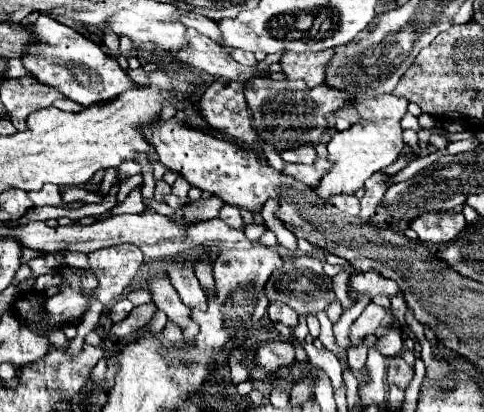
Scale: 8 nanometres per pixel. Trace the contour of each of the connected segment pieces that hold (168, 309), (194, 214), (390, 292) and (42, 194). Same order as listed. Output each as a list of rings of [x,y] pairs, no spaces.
[[[156,277],[150,281],[150,293],[152,293],[152,299],[154,303],[158,305],[160,311],[164,311],[168,315],[170,321],[174,321],[182,333],[184,333],[184,339],[186,341],[194,341],[194,337],[198,335],[198,325],[192,321],[190,317],[190,307],[186,307],[176,289],[172,287],[170,279],[168,277]]]
[[[208,197],[208,199],[198,199],[182,207],[182,221],[184,223],[194,223],[194,221],[206,221],[218,217],[218,211],[224,203],[218,201],[218,197]]]
[[[350,273],[348,287],[352,291],[350,301],[354,303],[360,299],[360,295],[368,295],[370,299],[374,299],[376,295],[386,295],[388,299],[392,299],[400,293],[394,281],[384,281],[384,277],[380,277],[378,273]]]
[[[44,185],[40,191],[28,193],[28,197],[32,197],[32,201],[36,201],[38,207],[42,207],[42,205],[60,205],[62,203],[60,189],[56,185]]]

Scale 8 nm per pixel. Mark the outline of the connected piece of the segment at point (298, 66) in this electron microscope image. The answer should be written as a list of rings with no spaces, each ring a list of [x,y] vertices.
[[[326,49],[320,53],[284,51],[278,63],[282,65],[282,73],[286,75],[286,79],[290,79],[290,81],[302,79],[312,89],[312,87],[324,83],[324,69],[326,69],[328,61],[332,59],[332,53],[334,53],[334,49]]]

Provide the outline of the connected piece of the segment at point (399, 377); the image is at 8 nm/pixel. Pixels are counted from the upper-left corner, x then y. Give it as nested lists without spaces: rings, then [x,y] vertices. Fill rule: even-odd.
[[[392,357],[390,359],[390,367],[388,367],[388,383],[390,385],[394,383],[400,389],[406,389],[412,375],[414,375],[414,369],[410,365],[406,365],[402,357]]]

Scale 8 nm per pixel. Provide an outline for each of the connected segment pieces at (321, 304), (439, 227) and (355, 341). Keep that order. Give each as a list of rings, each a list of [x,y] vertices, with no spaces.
[[[296,257],[296,259],[288,259],[280,269],[276,269],[276,273],[272,273],[272,277],[268,279],[264,293],[268,297],[268,301],[280,301],[286,303],[288,307],[292,307],[298,315],[316,315],[318,311],[326,309],[326,305],[334,299],[334,289],[332,289],[332,279],[324,275],[322,271],[322,263],[314,257]]]
[[[426,213],[424,217],[412,221],[412,229],[418,233],[418,239],[434,245],[452,243],[454,239],[458,239],[464,227],[464,215],[454,213]]]
[[[368,303],[362,315],[350,327],[350,347],[358,347],[366,337],[372,337],[378,327],[388,325],[392,321],[392,313],[374,303]]]

